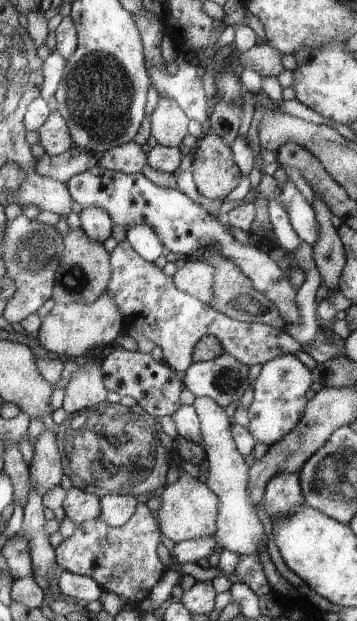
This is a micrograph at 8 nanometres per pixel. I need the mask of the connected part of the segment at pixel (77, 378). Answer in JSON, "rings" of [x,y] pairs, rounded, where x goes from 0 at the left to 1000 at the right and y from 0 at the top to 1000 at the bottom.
{"rings":[[[269,578],[249,580],[202,602],[174,652],[188,667],[216,667],[297,646],[300,626],[283,589]]]}

